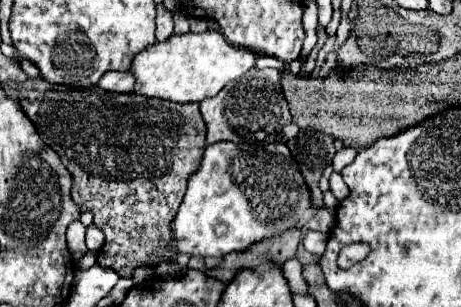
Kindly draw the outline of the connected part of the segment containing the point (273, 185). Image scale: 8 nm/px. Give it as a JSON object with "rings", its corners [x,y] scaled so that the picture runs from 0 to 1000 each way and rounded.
{"rings":[[[471,463],[449,476],[436,547],[410,580],[406,625],[388,671],[388,691],[375,717],[380,808],[384,821],[406,821],[410,834],[471,834],[484,840],[497,821],[527,821],[544,795],[575,775],[605,769],[627,743],[666,743],[688,756],[718,756],[727,730],[727,684],[679,678],[675,625],[653,573],[644,528],[627,502],[627,482],[614,463],[597,463],[579,482],[540,482],[510,463]]]}

